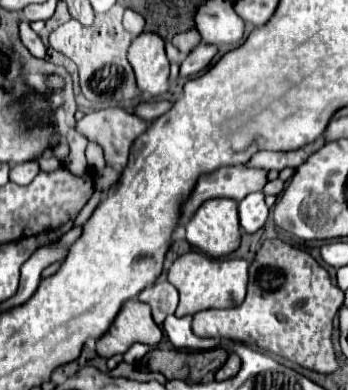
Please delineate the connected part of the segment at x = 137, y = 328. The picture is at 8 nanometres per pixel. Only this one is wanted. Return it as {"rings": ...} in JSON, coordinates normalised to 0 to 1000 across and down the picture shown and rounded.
{"rings":[[[371,767],[296,864],[279,874],[279,905],[313,921],[336,905],[359,905],[376,879],[411,879],[451,890],[468,869],[468,849],[440,823],[434,787],[394,767]]]}

